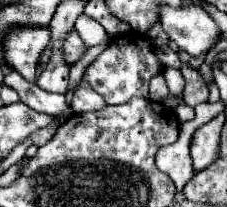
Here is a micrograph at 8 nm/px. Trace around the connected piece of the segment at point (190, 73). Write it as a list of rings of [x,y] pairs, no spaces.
[[[178,51],[178,57],[182,61],[180,71],[182,71],[184,79],[186,79],[186,85],[184,85],[184,99],[186,99],[186,103],[192,105],[192,107],[196,107],[198,103],[206,103],[208,101],[208,87],[206,87],[206,83],[202,79],[200,71],[188,65],[190,55],[186,51]]]

